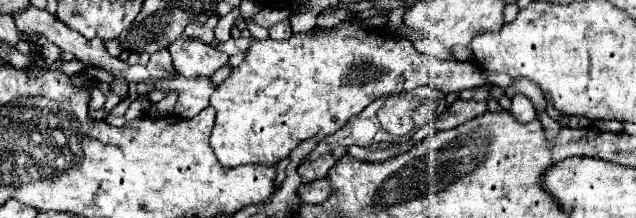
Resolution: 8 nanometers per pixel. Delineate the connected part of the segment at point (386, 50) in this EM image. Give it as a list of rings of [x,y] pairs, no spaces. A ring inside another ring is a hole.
[[[342,26],[336,32],[316,34],[314,30],[294,34],[288,40],[252,40],[244,62],[218,86],[210,104],[216,110],[216,122],[212,128],[210,144],[220,164],[226,168],[242,164],[276,166],[282,158],[298,146],[298,142],[318,136],[320,140],[334,134],[344,122],[360,114],[370,102],[380,96],[402,94],[418,86],[430,84],[440,92],[460,92],[464,88],[490,86],[484,70],[476,62],[440,60],[418,52],[406,38],[390,38],[374,28]]]

